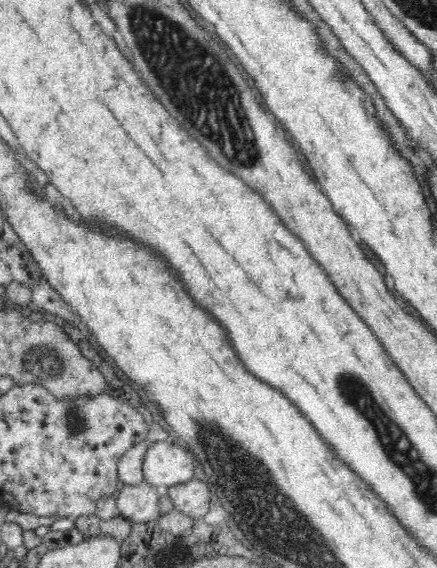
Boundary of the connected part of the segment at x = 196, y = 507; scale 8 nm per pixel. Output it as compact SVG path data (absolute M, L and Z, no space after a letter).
M194 478L188 483L171 486L163 490L171 498L174 509L185 513L192 519L204 518L210 509L209 487Z

